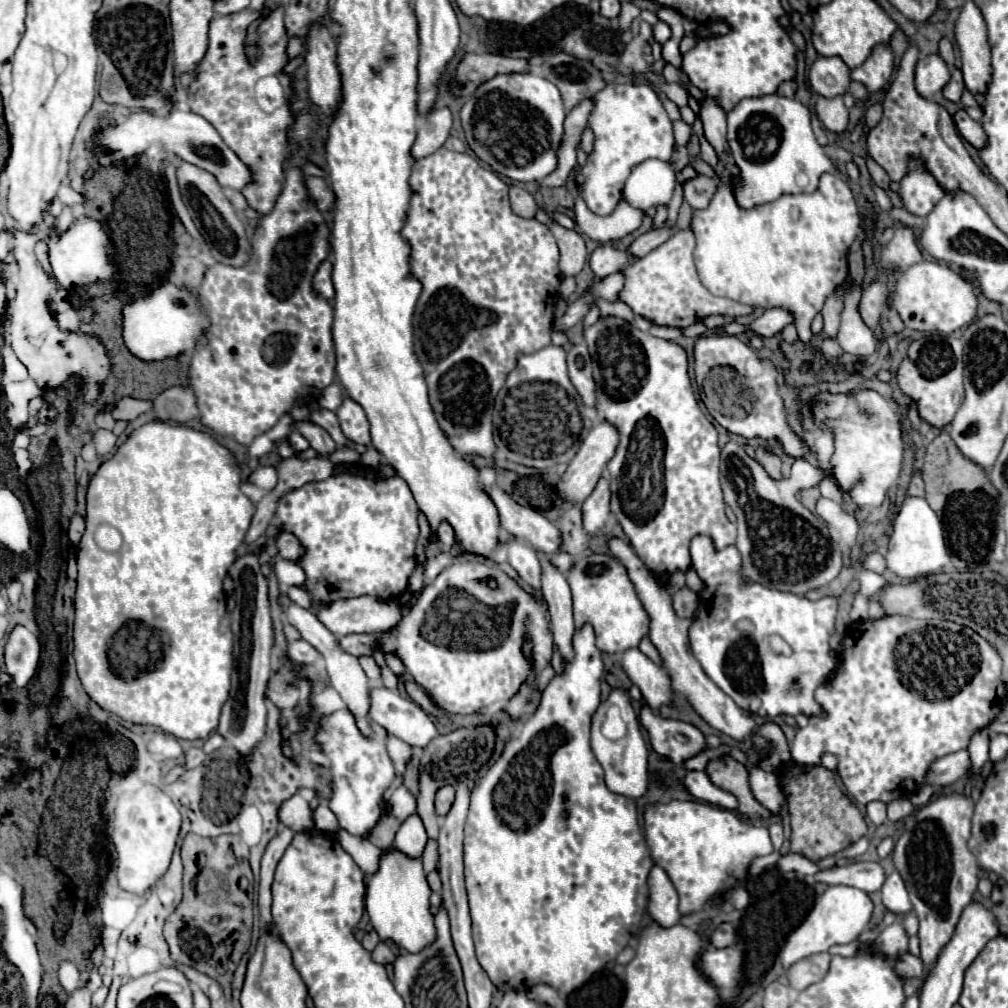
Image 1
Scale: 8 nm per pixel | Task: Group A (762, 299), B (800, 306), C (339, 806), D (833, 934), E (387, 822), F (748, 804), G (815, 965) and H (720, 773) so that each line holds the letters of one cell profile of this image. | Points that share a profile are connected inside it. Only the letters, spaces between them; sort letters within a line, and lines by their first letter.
A B
C
D
E
F H
G

